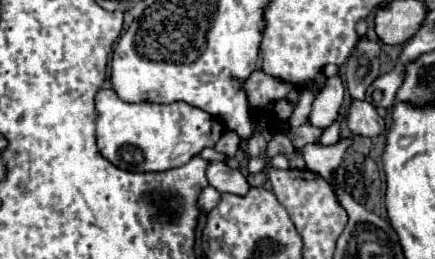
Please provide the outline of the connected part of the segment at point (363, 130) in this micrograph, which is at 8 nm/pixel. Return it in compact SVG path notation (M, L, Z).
M365 100L351 102L349 112L347 112L347 122L349 122L349 128L353 134L373 138L373 136L379 136L385 132L385 120Z

